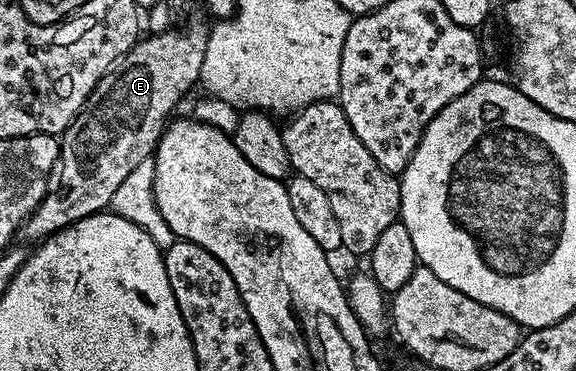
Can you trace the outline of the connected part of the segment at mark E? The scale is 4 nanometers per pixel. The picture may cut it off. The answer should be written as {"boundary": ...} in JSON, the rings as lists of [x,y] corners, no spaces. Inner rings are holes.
{"boundary":[[[198,20],[179,32],[143,35],[104,78],[100,78],[86,100],[86,107],[61,133],[52,187],[34,213],[23,220],[16,233],[19,241],[41,242],[80,218],[111,207],[113,195],[124,178],[144,159],[153,157],[158,139],[171,119],[170,111],[193,84],[201,81],[207,35],[207,25]]]}

